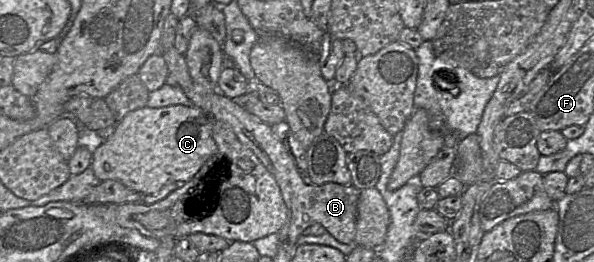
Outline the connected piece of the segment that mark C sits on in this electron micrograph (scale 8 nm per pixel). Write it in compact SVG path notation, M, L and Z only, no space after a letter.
M172 105L159 108L148 106L129 112L115 125L115 133L93 153L91 168L100 181L112 180L144 195L155 194L175 182L189 182L204 165L218 153L213 139L214 119L195 106Z

